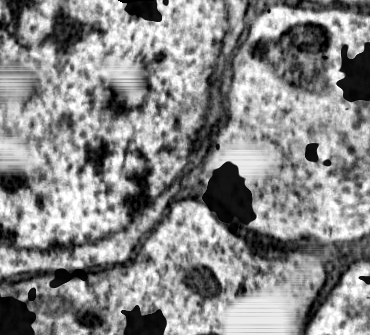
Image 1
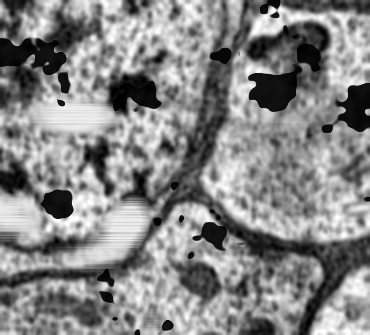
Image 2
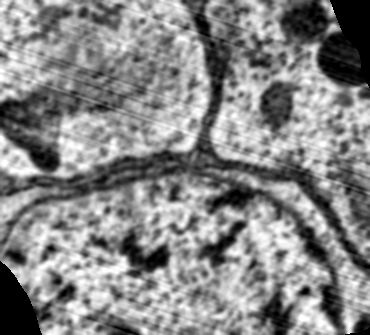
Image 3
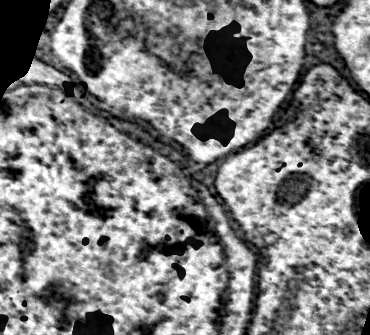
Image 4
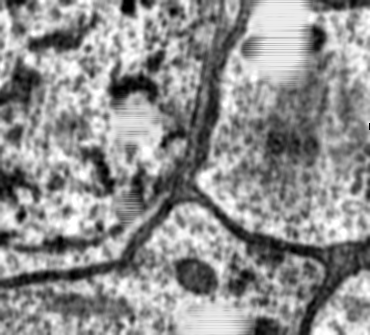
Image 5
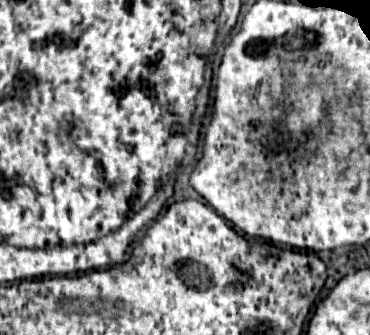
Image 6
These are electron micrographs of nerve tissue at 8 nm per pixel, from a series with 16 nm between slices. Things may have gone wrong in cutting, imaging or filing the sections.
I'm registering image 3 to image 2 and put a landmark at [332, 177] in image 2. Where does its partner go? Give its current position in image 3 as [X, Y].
[125, 33]

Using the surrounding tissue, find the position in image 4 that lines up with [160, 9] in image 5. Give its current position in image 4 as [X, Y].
[26, 144]

